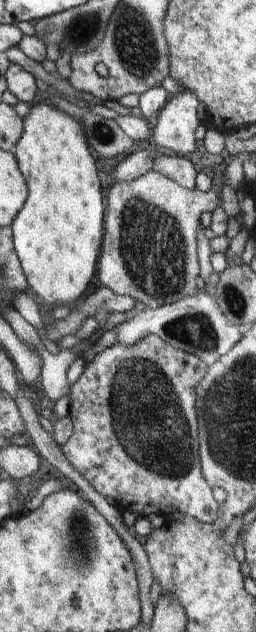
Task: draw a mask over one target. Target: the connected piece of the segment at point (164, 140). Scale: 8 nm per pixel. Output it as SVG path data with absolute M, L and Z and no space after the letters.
M186 89L166 102L150 137L162 151L170 149L176 155L188 155L196 149L194 133L201 124L196 115L198 102L196 94Z

